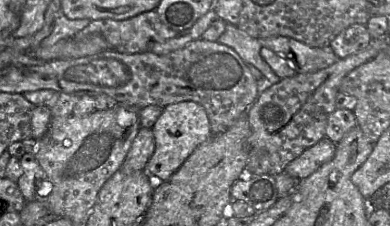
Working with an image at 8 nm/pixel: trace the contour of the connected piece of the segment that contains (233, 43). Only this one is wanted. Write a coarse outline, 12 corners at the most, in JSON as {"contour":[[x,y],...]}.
{"contour":[[227,23],[217,41],[232,48],[265,77],[281,80],[261,57],[260,41]]}

